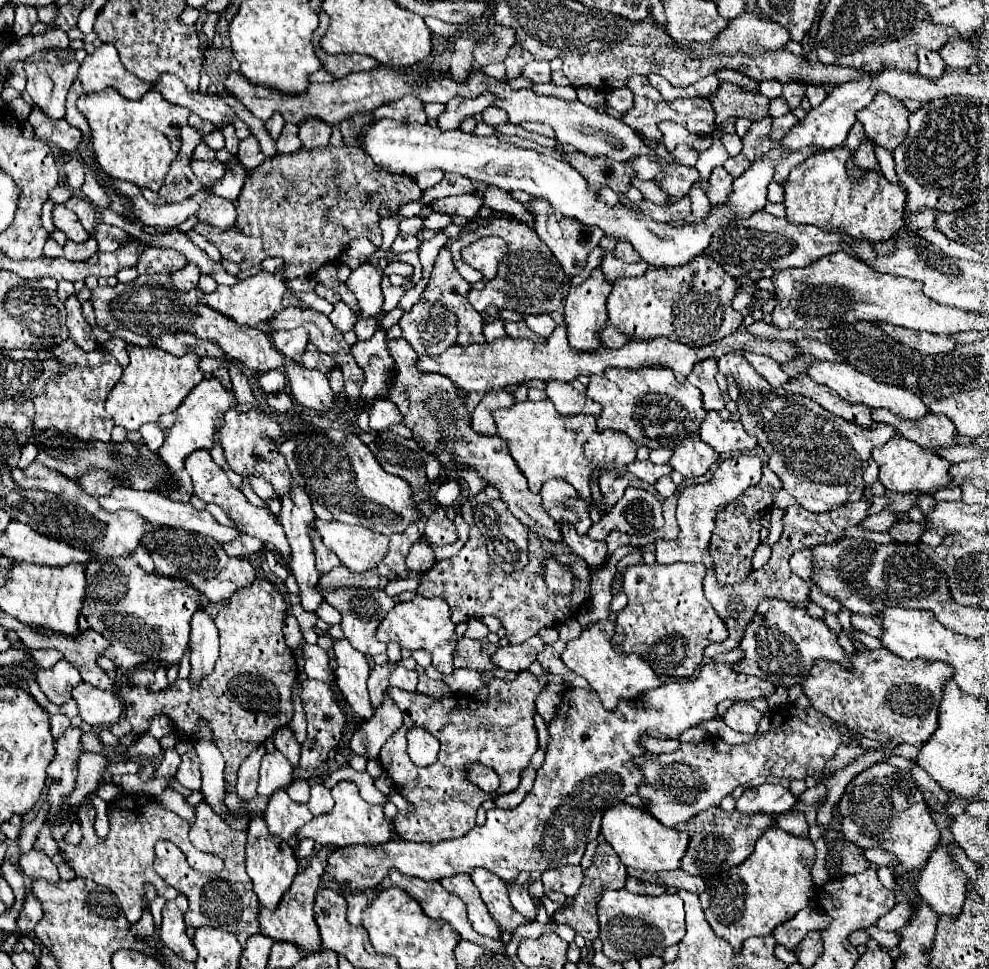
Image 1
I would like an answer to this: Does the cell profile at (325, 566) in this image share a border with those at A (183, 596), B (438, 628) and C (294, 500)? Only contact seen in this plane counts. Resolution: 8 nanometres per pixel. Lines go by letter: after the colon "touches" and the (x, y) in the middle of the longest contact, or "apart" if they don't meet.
A: apart
B: apart
C: touches (314, 552)

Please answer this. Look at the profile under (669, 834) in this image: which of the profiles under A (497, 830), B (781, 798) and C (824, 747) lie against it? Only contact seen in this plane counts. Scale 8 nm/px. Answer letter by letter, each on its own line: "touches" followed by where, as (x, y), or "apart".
A: touches (603, 813)
B: apart
C: touches (657, 818)

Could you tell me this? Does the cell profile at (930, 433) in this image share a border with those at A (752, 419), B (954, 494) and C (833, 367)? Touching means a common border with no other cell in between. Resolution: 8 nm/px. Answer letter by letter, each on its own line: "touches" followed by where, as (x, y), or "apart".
A: touches (889, 424)
B: apart
C: touches (900, 416)

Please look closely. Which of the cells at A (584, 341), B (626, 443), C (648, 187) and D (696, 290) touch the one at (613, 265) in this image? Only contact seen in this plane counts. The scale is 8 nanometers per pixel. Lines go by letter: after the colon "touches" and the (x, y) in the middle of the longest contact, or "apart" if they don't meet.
A: touches (603, 276)
B: apart
C: apart
D: touches (630, 276)

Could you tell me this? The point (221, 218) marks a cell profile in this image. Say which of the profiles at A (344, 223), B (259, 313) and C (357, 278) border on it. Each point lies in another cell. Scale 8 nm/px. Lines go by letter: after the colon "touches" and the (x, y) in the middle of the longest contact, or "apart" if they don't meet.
A: touches (223, 229)
B: apart
C: apart

